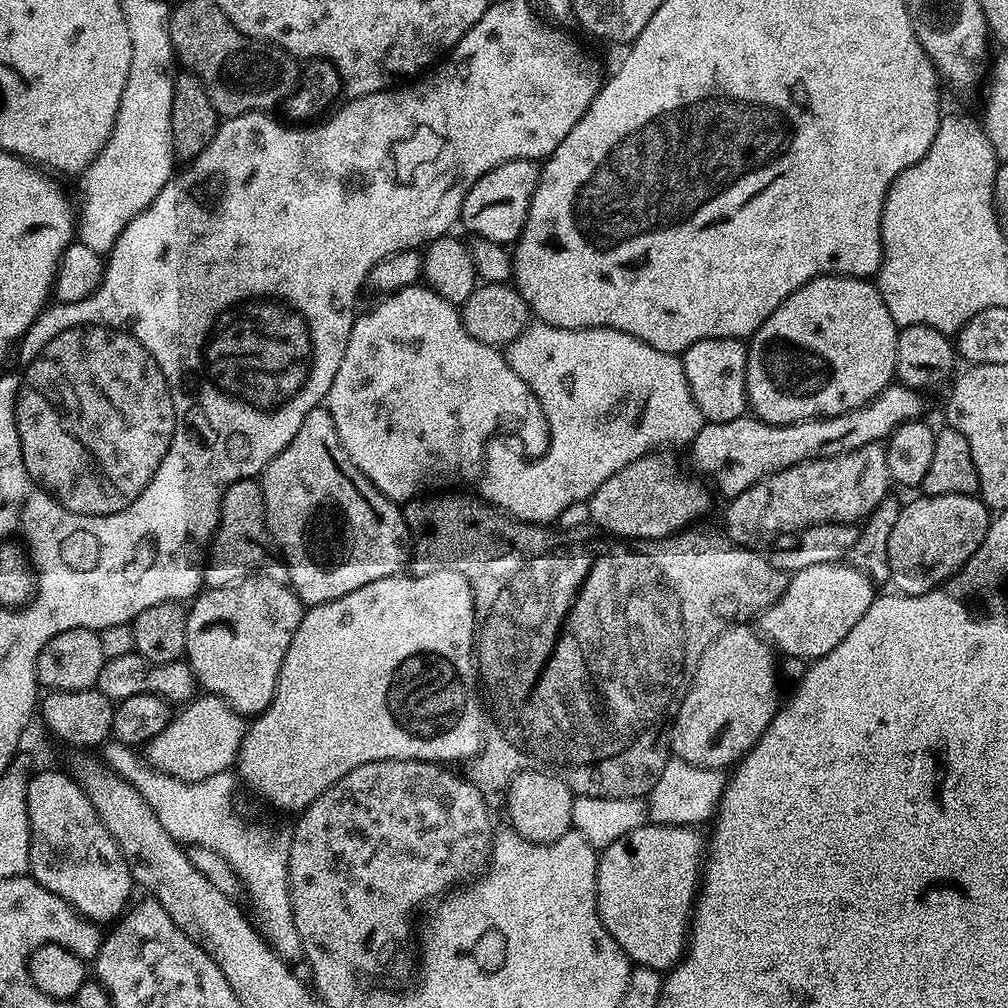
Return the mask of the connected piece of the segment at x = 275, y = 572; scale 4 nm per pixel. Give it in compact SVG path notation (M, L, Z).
M259 479L239 480L228 485L220 503L220 521L212 533L204 561L204 583L208 588L229 588L253 574L263 574L269 580L287 581L288 567L278 555L270 539L264 517L264 495Z

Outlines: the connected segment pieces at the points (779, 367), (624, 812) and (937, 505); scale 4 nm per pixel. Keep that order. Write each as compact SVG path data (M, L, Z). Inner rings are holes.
M819 276L806 282L782 306L762 322L762 326L747 341L748 357L746 358L746 390L748 391L748 407L759 419L767 424L797 424L799 420L814 420L821 416L837 416L843 412L854 410L866 402L870 402L883 388L893 383L896 374L896 333L898 329L894 318L890 318L890 310L886 310L886 302L882 302L882 294L871 279L858 276Z
M669 758L662 770L662 775L658 777L658 782L646 797L648 808L644 805L645 801L643 799L619 800L618 798L598 798L597 796L576 796L574 810L572 811L572 826L575 831L586 836L592 843L592 847L597 850L603 850L606 846L610 846L610 842L622 838L622 834L626 834L630 830L638 830L638 826L642 826L647 820L653 824L700 826L703 820L705 822L711 821L719 809L725 783L726 776L723 771L714 768L699 768L685 760Z
M925 496L905 503L890 534L890 584L897 593L921 596L945 584L986 538L990 510L976 496Z

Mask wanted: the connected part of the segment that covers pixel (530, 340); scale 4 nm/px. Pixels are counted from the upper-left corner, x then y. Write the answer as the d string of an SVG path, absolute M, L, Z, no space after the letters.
M532 322L529 323L522 334L518 334L518 338L514 338L512 342L507 344L506 355L510 370L514 370L514 374L518 374L518 378L522 378L522 382L526 382L529 393L534 397L534 400L540 403L540 408L544 411L544 420L548 423L548 449L545 450L544 456L538 457L533 464L528 464L527 458L522 453L516 453L510 445L503 444L500 438L489 440L484 451L484 471L478 481L481 492L479 492L479 495L487 503L499 509L501 513L517 520L526 520L529 524L551 525L556 522L552 520L558 519L567 508L572 508L575 504L580 503L580 505L583 505L591 500L592 495L598 490L598 486L602 486L602 482L606 482L606 478L618 474L618 470L630 466L630 462L648 455L649 452L655 452L664 445L691 445L693 438L698 434L698 430L703 428L706 423L704 416L698 410L698 406L690 394L683 359L679 355L670 352L654 350L654 346L650 346L622 330L614 330L613 328L559 328L558 326Z

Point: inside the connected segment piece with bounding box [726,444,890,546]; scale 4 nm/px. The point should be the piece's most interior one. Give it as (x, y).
(845, 489)

